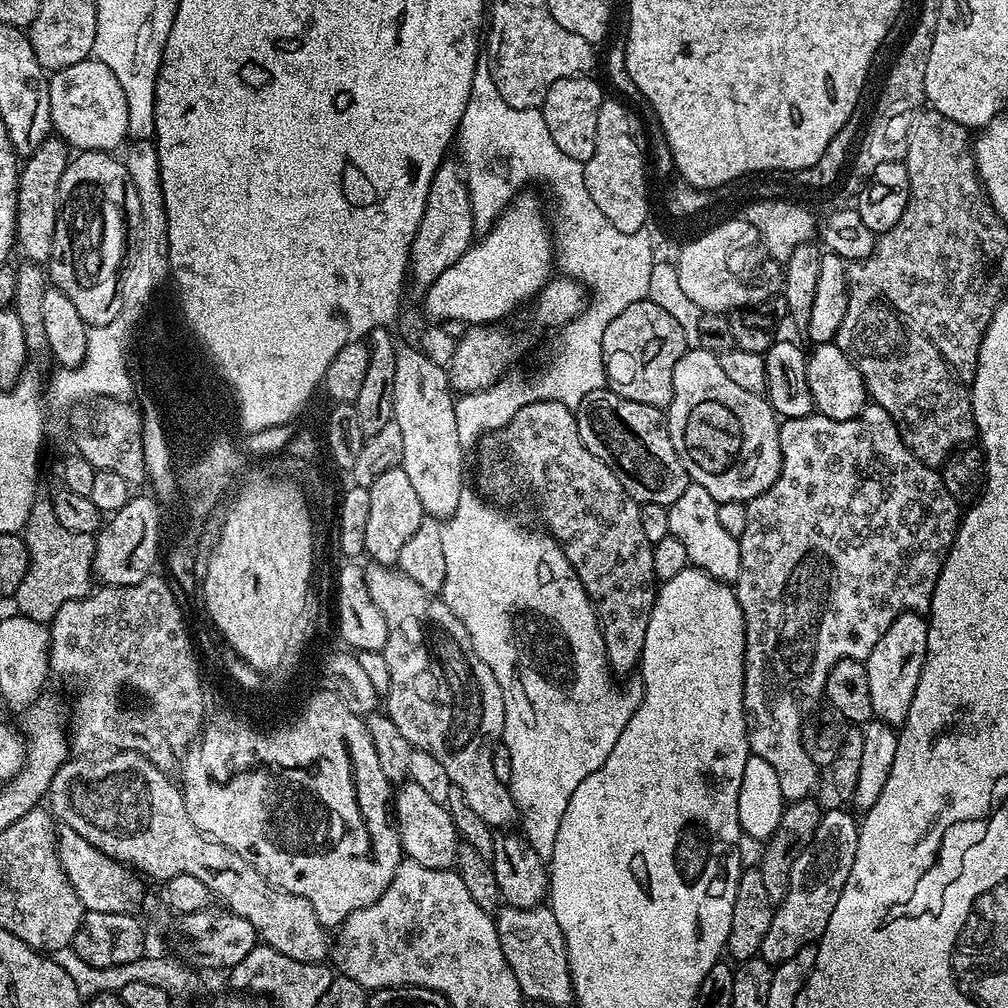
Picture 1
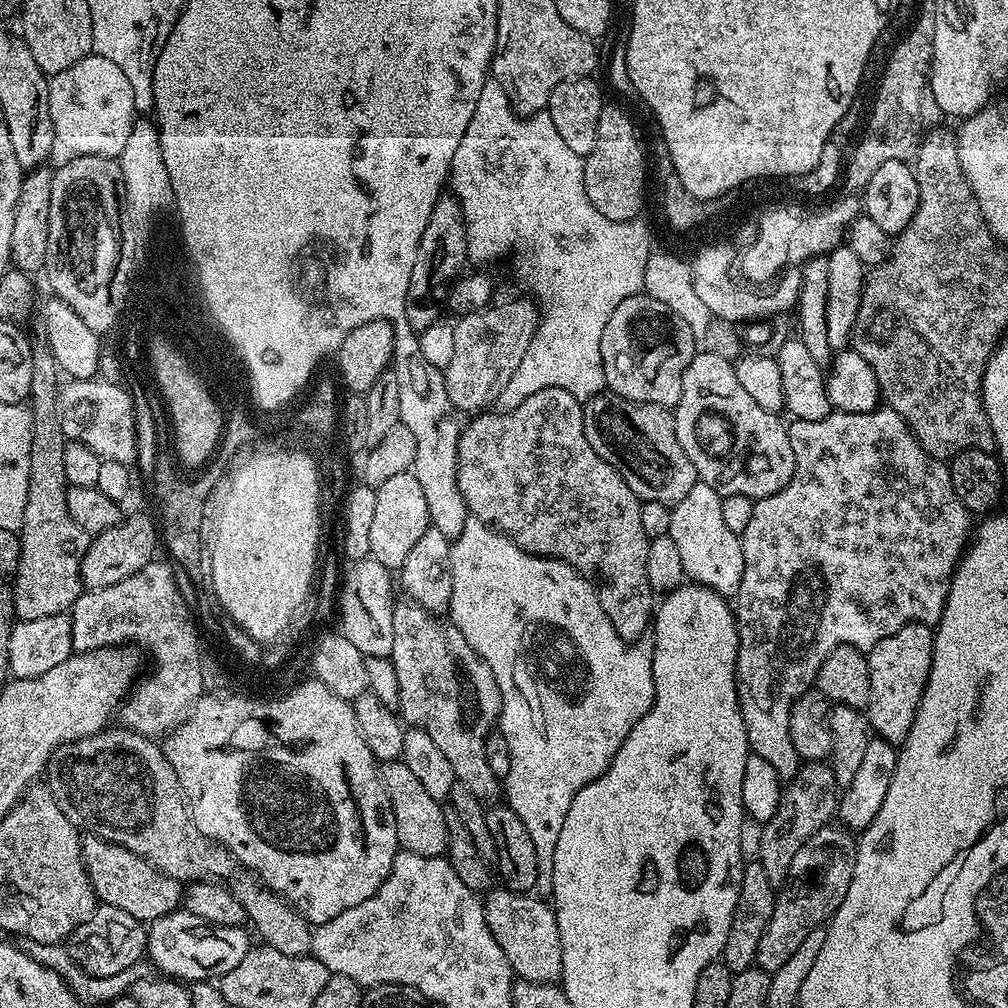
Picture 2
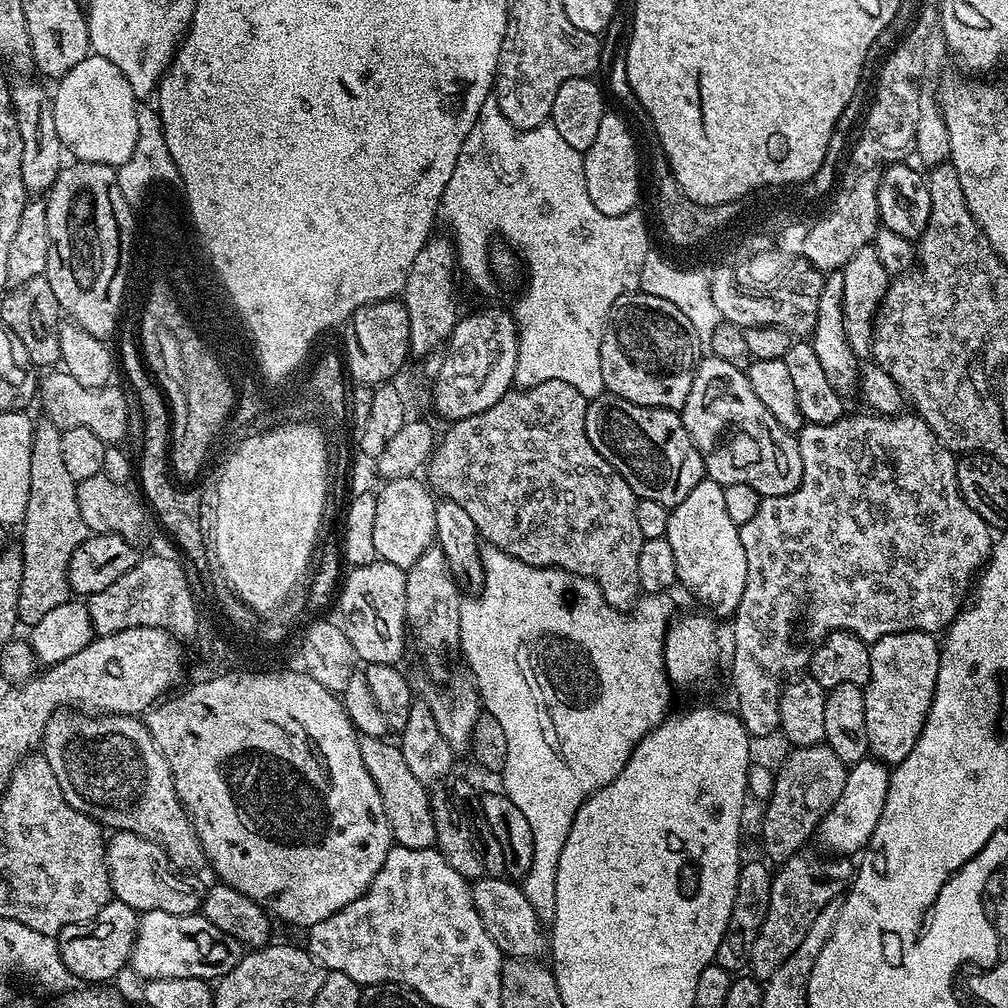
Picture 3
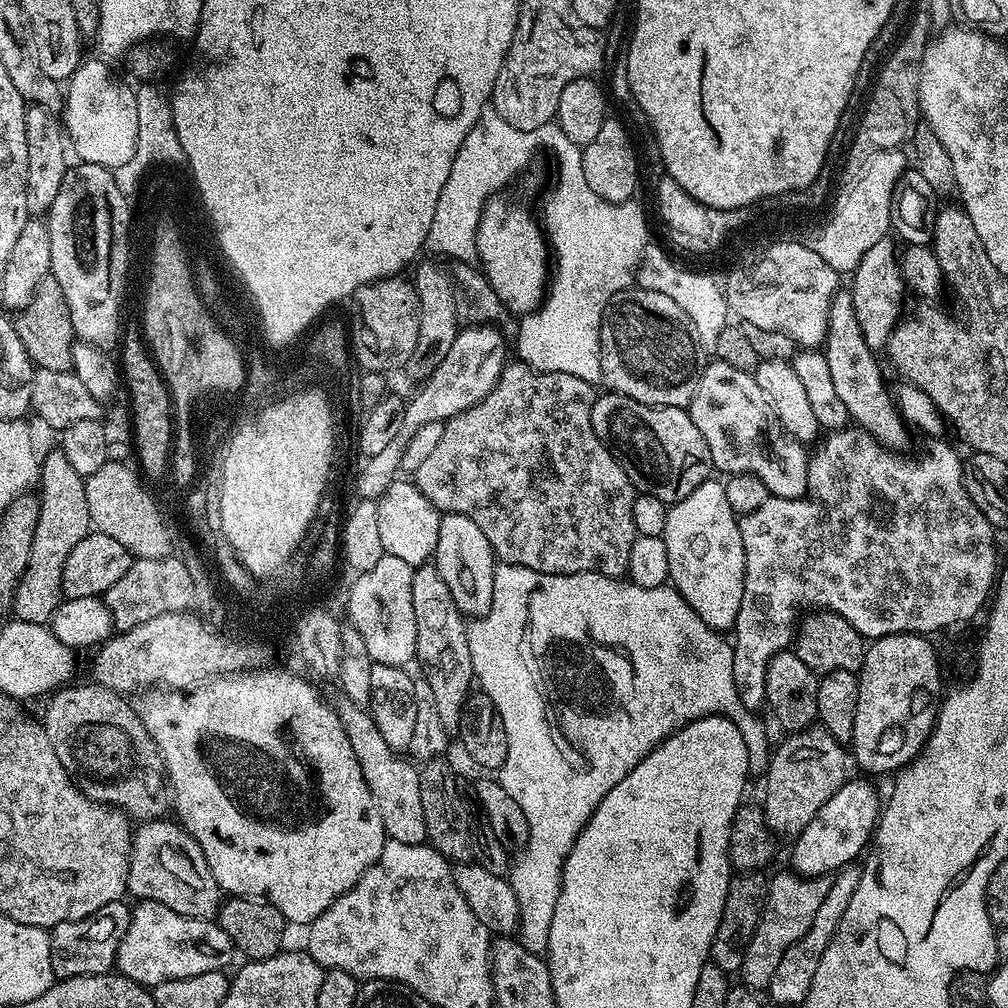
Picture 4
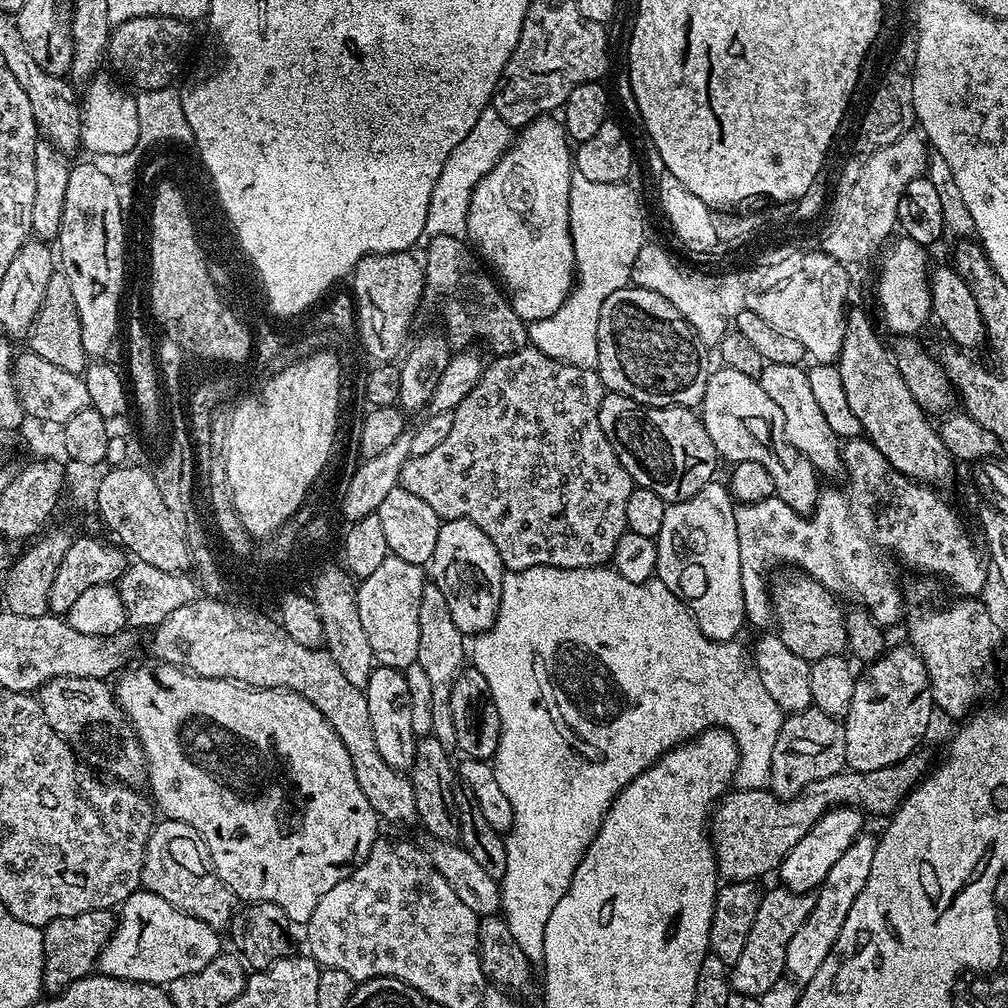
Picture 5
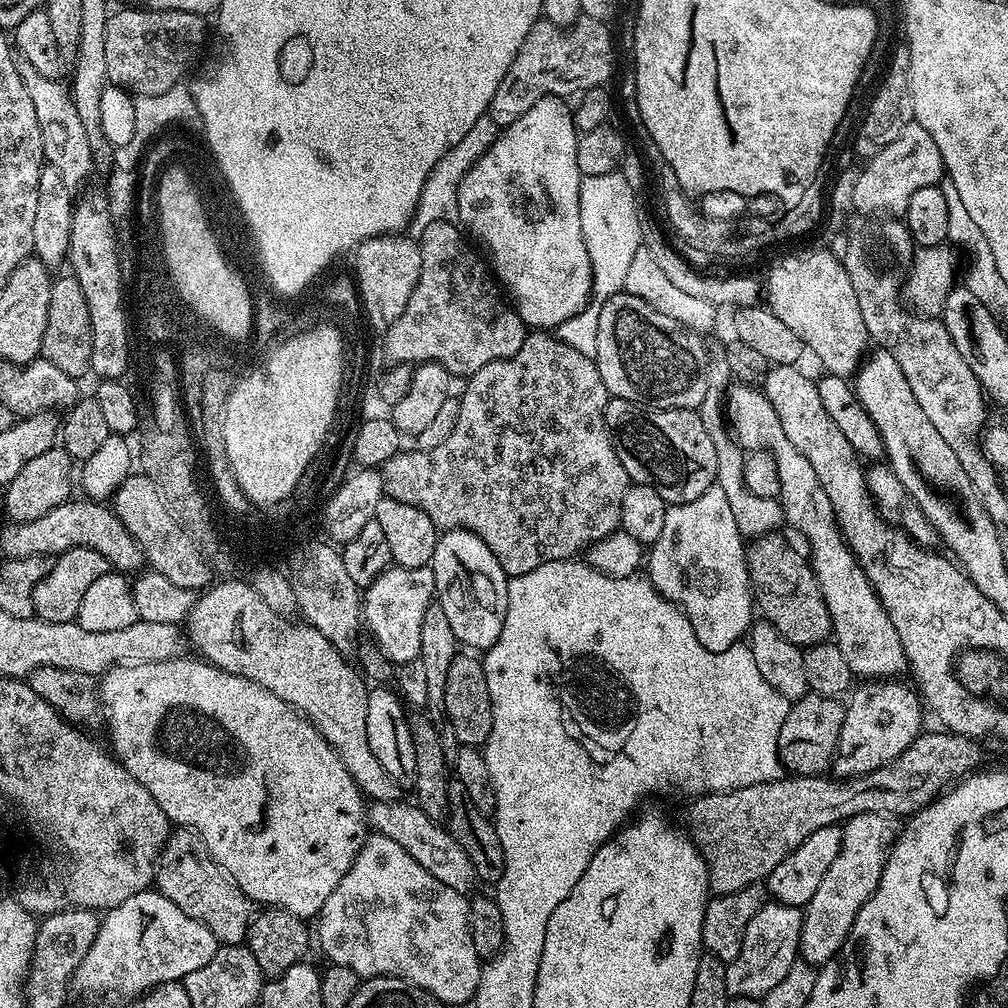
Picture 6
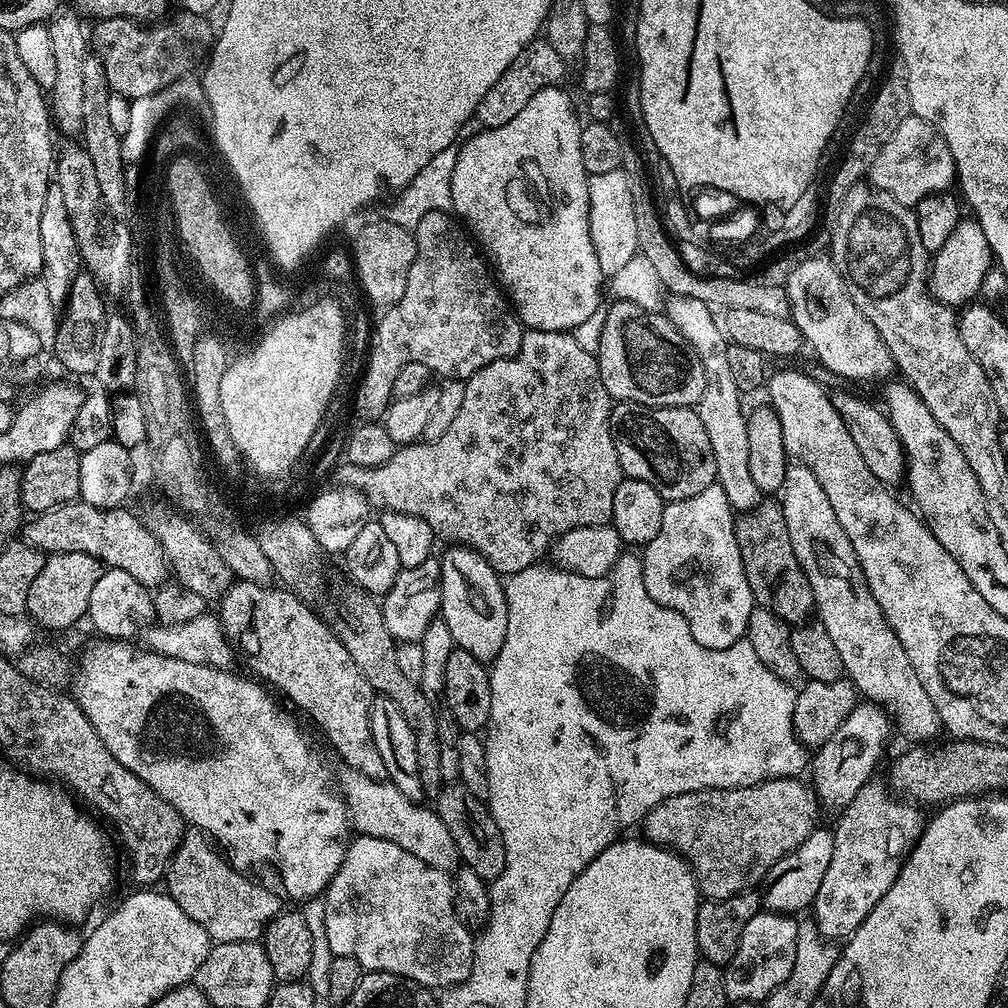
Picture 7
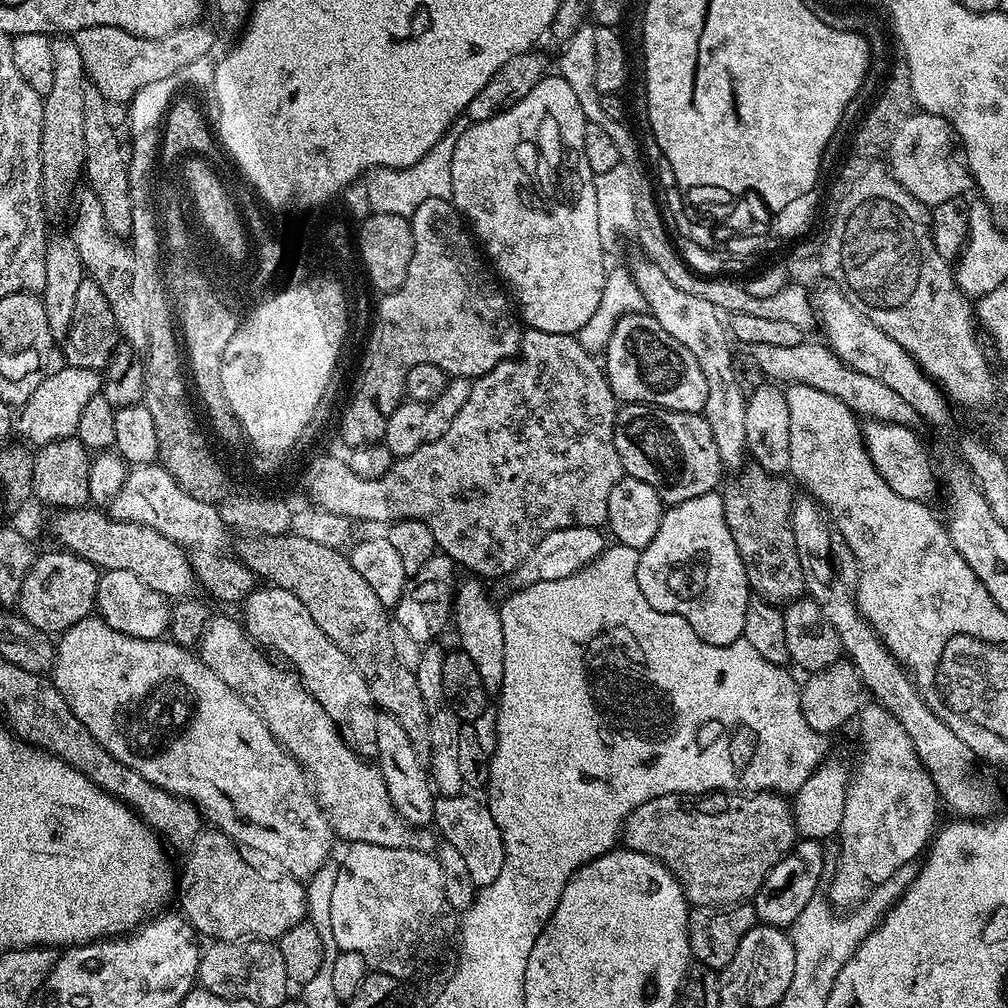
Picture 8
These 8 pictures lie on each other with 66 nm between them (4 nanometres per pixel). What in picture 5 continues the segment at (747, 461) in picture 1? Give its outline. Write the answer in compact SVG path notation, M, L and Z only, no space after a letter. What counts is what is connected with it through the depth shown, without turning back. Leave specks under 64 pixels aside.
M718 367L706 382L704 399L698 405L699 415L706 426L706 434L714 442L717 453L728 462L762 462L774 478L776 497L801 514L811 513L822 491L822 480L816 467L802 453L788 444L782 422L782 410L774 406L770 394L762 390L757 377L747 377L741 371Z

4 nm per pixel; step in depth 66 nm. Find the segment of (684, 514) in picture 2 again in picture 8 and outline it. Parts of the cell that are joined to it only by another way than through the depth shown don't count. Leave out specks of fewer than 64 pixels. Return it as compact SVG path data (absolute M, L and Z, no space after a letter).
M719 491L665 507L658 534L654 534L645 548L639 549L639 554L640 561L636 567L638 590L642 590L642 598L646 598L654 610L686 618L686 622L694 626L694 634L714 646L726 646L743 637L750 589L738 546L734 546L734 538L730 538L730 530L726 526L724 498Z

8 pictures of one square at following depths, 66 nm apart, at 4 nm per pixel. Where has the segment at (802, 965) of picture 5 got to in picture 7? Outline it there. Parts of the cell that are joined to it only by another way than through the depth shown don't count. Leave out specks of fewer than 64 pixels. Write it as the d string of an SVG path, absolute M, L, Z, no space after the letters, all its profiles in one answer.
M866 783L862 790L858 790L851 804L839 813L837 820L840 821L832 832L834 855L830 858L830 866L826 866L822 886L818 886L818 894L810 905L814 927L828 942L843 941L862 926L866 914L874 910L876 903L896 881L912 845L924 830L926 816L920 813L923 811L917 805L897 802L883 783L876 783Z

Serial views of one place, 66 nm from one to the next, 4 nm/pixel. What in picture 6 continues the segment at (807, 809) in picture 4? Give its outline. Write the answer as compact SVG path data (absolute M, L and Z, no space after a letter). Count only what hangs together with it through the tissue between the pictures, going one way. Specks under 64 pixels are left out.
M813 691L789 707L786 722L782 722L782 730L778 734L780 762L789 773L819 776L829 767L842 730L844 709L845 705L837 697L820 696Z

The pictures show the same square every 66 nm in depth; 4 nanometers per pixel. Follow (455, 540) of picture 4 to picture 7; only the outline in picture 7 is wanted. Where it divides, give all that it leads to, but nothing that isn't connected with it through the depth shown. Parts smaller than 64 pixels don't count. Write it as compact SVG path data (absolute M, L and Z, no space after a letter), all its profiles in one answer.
M452 546L447 549L449 552L445 556L439 557L440 562L440 610L439 615L446 622L446 626L450 626L450 638L454 638L457 648L466 650L467 653L472 654L475 658L481 661L484 665L491 665L495 660L498 650L502 650L502 642L506 642L506 622L508 621L508 603L504 597L504 584L500 573L493 570L490 562L486 562L486 558L482 558L473 548L465 548L463 546Z

